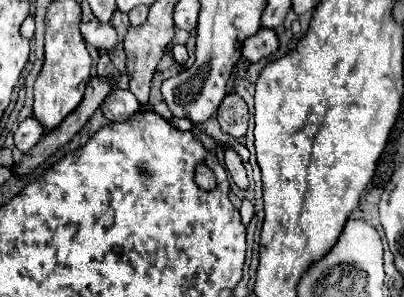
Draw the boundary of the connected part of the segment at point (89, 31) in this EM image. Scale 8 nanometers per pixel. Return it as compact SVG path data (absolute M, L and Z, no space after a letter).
M92 20L88 24L82 24L80 32L82 32L86 42L90 42L94 46L102 46L104 50L114 48L114 44L118 42L118 36L116 36L114 28L110 24L100 24L96 20Z

